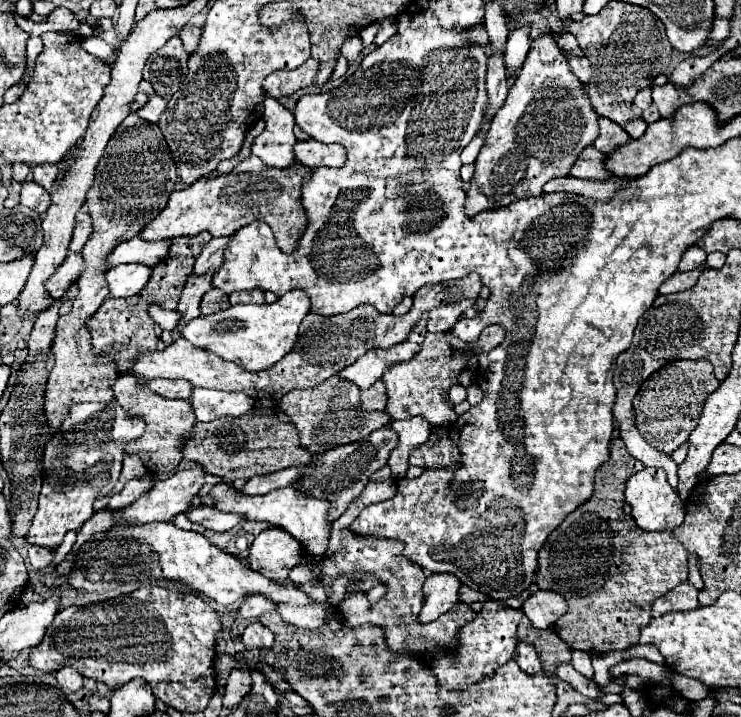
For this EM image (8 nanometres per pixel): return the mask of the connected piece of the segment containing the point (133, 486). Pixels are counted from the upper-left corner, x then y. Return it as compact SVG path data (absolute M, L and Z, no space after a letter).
M140 478L140 480L130 480L124 484L122 492L110 496L108 506L110 510L122 510L126 506L130 506L134 500L138 500L144 492L148 492L152 488L152 480L150 478Z

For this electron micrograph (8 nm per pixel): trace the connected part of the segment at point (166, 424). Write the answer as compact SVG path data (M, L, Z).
M120 374L112 390L122 408L130 412L138 412L138 416L144 418L146 422L146 432L140 438L127 443L124 452L138 454L150 474L156 474L156 476L172 474L182 462L180 446L184 444L184 440L190 438L192 426L196 424L196 416L194 416L194 410L190 408L190 402L158 396L156 392L150 392L148 386L138 386L138 380L132 374Z

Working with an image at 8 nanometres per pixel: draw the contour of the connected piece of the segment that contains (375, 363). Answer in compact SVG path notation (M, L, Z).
M418 320L418 324L412 328L410 336L394 348L366 352L364 356L360 356L360 360L356 360L348 368L344 368L340 372L340 378L354 382L360 390L370 388L376 380L382 378L386 368L390 368L392 364L412 360L414 354L418 354L418 350L422 348L424 334L426 334L426 324L428 324L426 320Z

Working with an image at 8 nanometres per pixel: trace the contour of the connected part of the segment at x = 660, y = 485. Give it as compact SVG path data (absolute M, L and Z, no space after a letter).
M644 468L642 472L636 472L628 482L626 482L626 502L632 508L632 518L634 522L648 532L656 532L656 530L674 530L678 524L682 524L684 514L686 514L686 506L680 500L680 496L676 494L676 490L666 482L666 472L662 472L660 468Z

